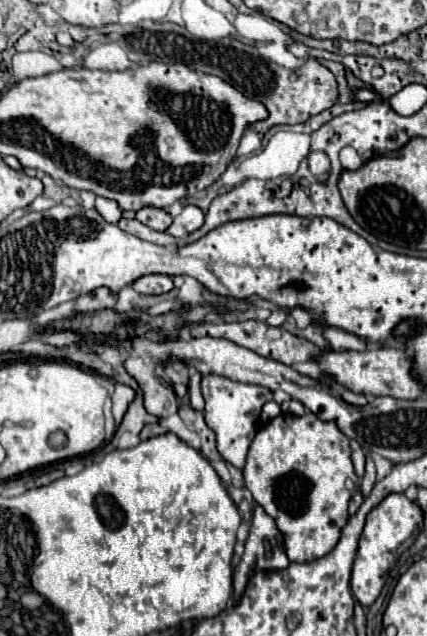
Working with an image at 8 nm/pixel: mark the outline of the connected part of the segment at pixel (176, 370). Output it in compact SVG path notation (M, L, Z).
M170 360L166 366L166 378L170 378L170 382L174 382L174 384L186 384L188 386L188 368L182 362Z

